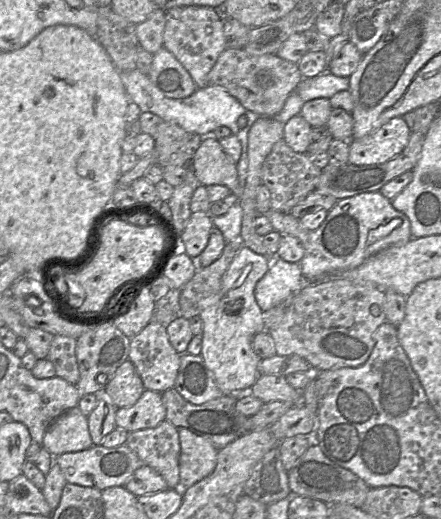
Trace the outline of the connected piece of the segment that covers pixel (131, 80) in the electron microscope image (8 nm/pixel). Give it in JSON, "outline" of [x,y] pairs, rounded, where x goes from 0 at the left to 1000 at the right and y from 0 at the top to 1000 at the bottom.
{"outline":[[[313,133],[295,139],[274,139],[274,152],[295,197],[313,202],[320,218],[340,216],[365,225],[372,233],[390,235],[413,245],[424,254],[454,264],[481,260],[497,245],[517,245],[546,276],[546,301],[535,316],[544,358],[558,355],[562,335],[562,256],[569,243],[592,224],[560,212],[528,187],[508,168],[494,164],[469,164],[447,173],[429,187],[413,191],[388,191],[374,187],[351,168],[336,145],[320,141]]]}

